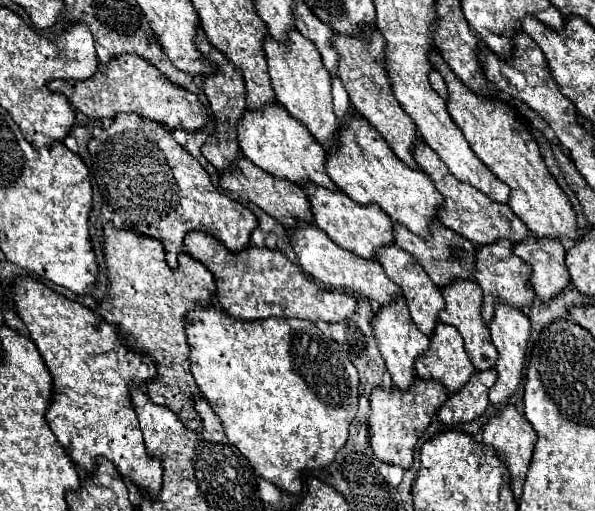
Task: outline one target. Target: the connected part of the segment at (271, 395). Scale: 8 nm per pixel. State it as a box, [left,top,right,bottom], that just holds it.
[186,306,358,494]

